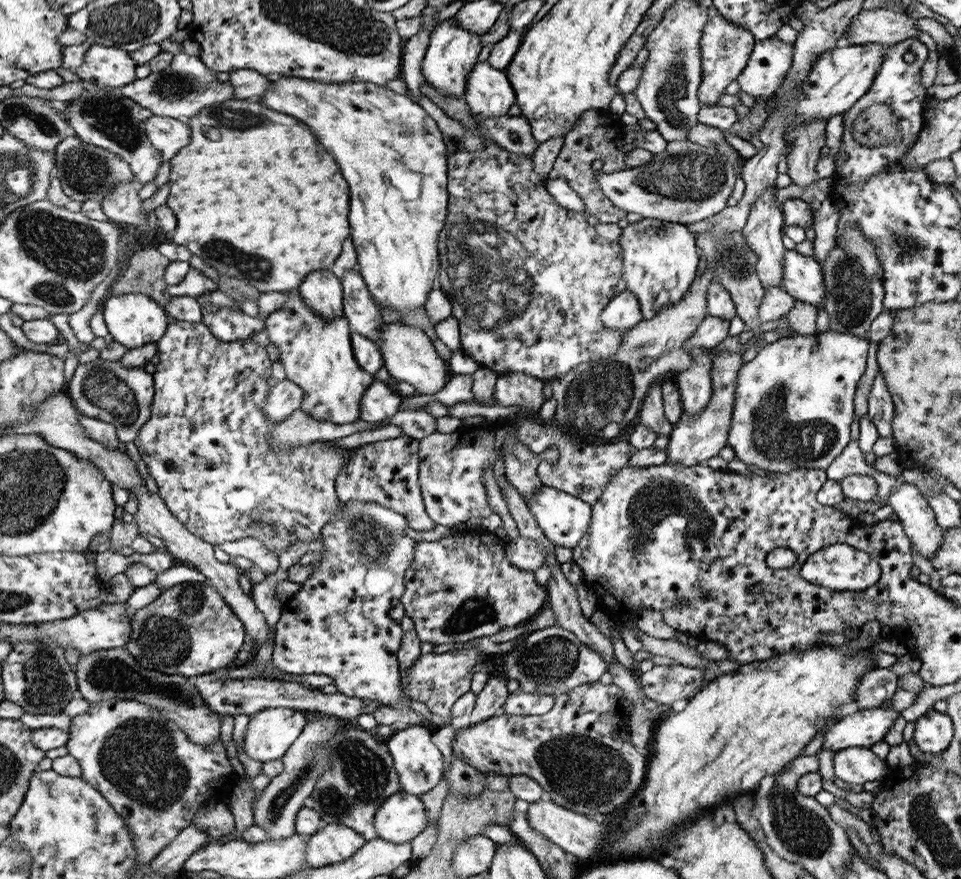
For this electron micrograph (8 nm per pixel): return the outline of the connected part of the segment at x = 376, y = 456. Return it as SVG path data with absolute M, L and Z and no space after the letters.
M401 435L354 449L345 468L338 473L336 488L340 501L376 502L388 510L402 514L415 531L429 531L436 524L424 509L420 482L420 444L418 439Z

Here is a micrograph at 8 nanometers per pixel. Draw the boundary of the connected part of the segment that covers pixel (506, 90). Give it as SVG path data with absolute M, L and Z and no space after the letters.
M488 61L476 63L477 65L468 74L468 80L466 80L465 99L471 114L476 115L480 120L506 115L510 106L515 103L515 91L507 75L505 72L492 68Z

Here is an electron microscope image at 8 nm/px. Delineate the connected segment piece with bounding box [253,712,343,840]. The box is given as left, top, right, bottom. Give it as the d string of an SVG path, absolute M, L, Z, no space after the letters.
M311 712L308 724L301 736L289 746L288 752L281 758L284 770L268 783L254 803L255 824L267 832L267 838L276 840L291 837L296 833L297 812L308 804L309 796L317 786L318 777L328 771L330 759L326 750L330 740L343 728L338 717L326 713Z

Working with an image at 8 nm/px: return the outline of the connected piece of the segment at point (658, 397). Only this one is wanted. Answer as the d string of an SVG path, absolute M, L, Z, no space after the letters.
M659 377L659 381L654 383L654 388L649 389L645 404L641 406L640 422L648 430L656 434L669 435L674 428L674 424L665 417L661 384L663 379Z

